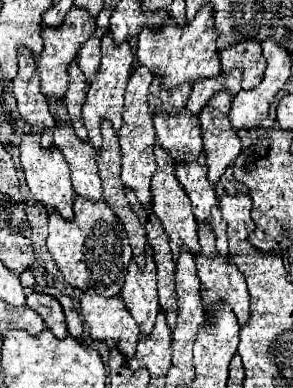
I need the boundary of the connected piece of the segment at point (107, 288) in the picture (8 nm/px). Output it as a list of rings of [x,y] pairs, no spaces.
[[[77,195],[73,199],[73,211],[73,221],[65,221],[57,211],[49,215],[47,247],[55,263],[61,267],[69,285],[81,291],[95,289],[99,295],[119,295],[129,259],[133,259],[123,223],[103,199],[85,199]]]

